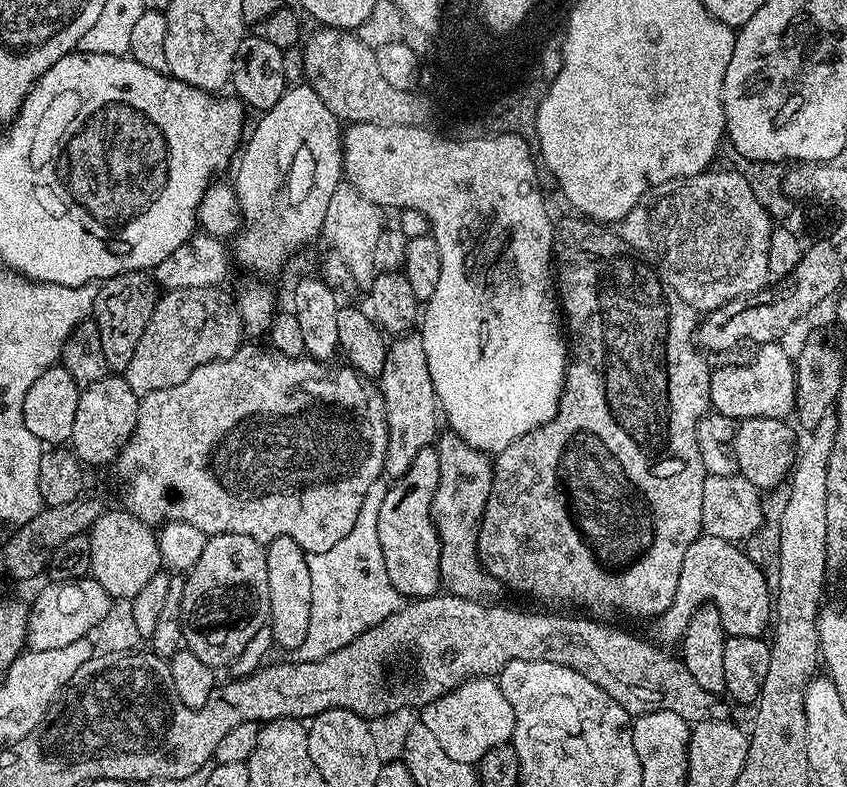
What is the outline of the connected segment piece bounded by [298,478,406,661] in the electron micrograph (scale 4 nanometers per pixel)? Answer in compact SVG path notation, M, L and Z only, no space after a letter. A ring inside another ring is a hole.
M387 479L376 480L370 490L366 490L362 510L358 510L358 518L346 538L334 542L325 552L308 553L310 626L298 649L301 661L321 660L404 607L405 597L394 590L394 582L390 582L390 574L386 574L382 545L378 543L378 510L382 510L382 498L386 498L389 487Z

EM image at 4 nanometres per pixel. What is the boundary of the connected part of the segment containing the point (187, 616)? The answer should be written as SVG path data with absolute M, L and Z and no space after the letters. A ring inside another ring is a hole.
M246 534L209 535L202 558L184 576L180 634L183 647L189 648L213 670L236 660L260 632L266 616L266 548Z

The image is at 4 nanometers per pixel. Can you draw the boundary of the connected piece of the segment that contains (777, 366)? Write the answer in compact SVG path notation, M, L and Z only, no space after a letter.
M780 342L762 344L755 349L756 357L753 360L748 360L745 364L732 364L729 368L717 367L712 373L710 384L711 407L737 422L759 416L775 420L791 417L796 406L796 366L793 357L788 357L784 346Z

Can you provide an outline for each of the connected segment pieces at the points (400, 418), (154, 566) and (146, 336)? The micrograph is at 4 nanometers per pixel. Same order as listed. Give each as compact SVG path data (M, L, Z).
M419 335L397 336L388 344L386 366L378 377L378 387L384 393L384 417L388 427L384 472L389 477L399 478L410 470L410 462L418 458L418 450L426 450L437 443L436 427L442 424L430 366L426 362L426 350Z
M121 510L121 512L101 511L86 535L90 542L91 579L97 580L102 586L102 590L106 590L106 594L111 596L113 601L124 600L124 602L130 602L136 597L138 590L142 590L142 586L146 586L146 582L161 569L160 541L157 533L127 510Z
M223 287L207 288L169 288L157 299L154 314L138 338L134 358L123 372L125 382L137 396L146 395L154 390L166 390L186 382L198 366L206 366L215 360L225 360L242 347L245 330L240 321L237 301L232 300Z

